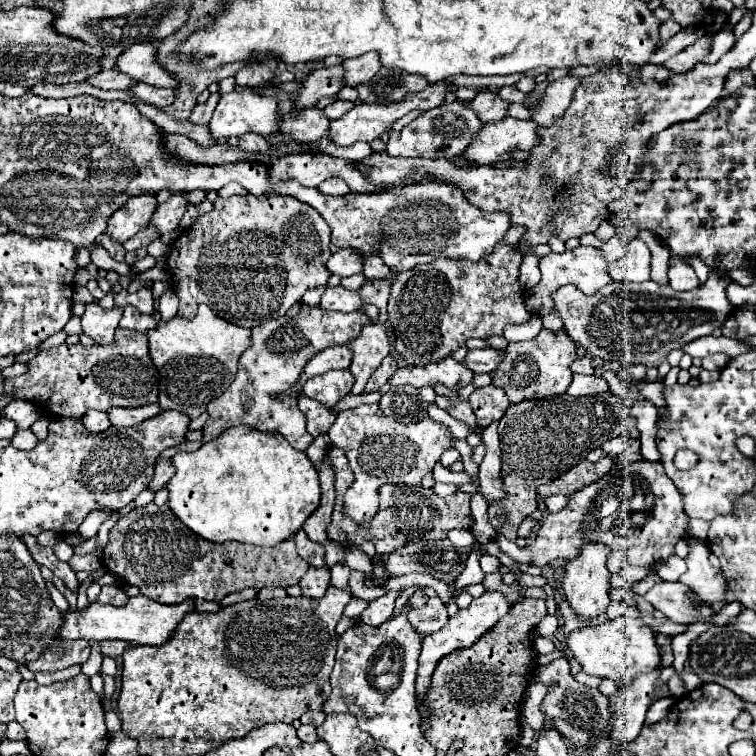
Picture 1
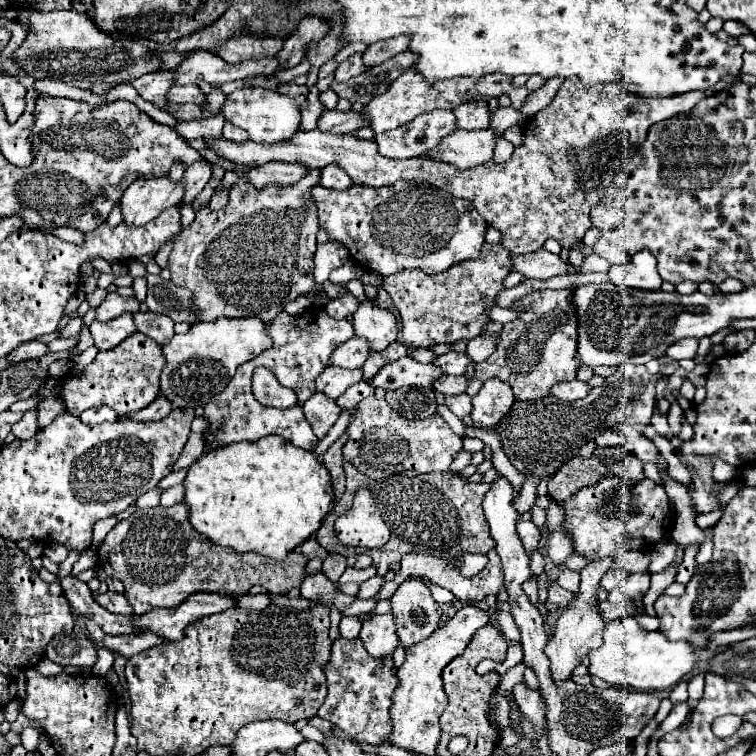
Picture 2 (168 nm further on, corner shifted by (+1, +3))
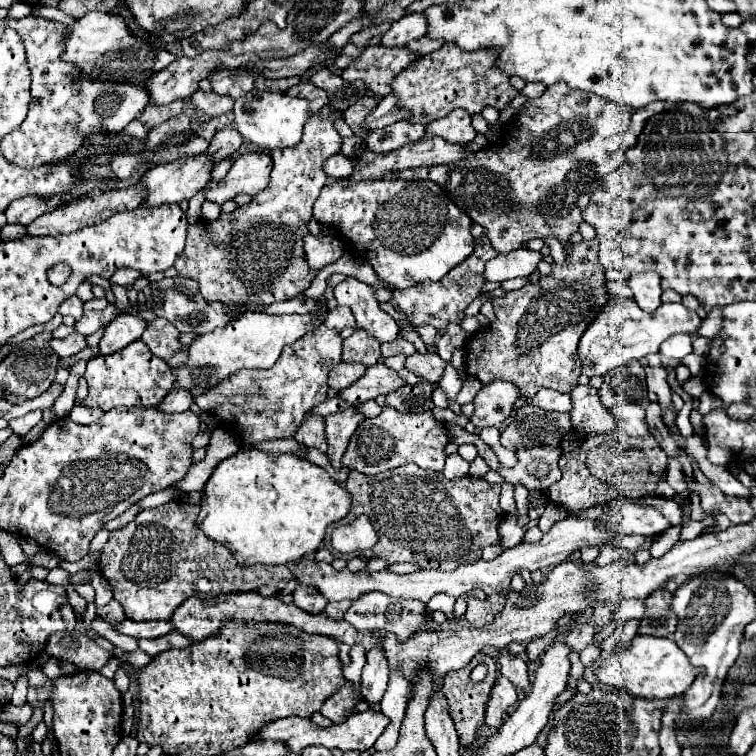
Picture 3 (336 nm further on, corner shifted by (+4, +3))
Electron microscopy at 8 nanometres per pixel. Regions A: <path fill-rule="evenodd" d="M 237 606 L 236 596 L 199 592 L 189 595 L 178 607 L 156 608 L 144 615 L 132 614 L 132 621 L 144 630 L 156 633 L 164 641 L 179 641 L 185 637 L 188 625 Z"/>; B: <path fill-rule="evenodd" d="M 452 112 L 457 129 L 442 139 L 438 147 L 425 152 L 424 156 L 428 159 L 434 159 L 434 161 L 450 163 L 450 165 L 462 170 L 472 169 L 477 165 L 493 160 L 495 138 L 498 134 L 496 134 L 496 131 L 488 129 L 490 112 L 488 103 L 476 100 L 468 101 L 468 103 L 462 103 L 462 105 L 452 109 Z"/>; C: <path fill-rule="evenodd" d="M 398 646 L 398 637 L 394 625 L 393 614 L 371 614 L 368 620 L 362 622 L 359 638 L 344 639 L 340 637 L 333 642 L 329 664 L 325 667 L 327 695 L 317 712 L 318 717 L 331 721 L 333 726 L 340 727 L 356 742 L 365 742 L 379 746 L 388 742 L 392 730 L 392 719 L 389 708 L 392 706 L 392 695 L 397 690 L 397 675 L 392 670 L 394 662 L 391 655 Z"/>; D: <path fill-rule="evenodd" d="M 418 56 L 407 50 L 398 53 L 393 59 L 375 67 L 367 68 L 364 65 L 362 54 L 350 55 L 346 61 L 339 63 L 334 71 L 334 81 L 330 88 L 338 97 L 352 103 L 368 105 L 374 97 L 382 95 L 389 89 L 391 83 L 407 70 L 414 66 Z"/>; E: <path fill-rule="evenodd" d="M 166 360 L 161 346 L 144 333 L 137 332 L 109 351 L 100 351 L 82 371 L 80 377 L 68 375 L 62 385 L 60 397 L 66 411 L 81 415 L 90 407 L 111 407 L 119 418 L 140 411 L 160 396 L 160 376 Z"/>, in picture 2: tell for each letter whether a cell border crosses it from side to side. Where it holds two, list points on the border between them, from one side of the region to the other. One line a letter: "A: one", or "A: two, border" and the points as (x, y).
A: one
B: two, border (487, 128), (472, 130), (457, 129)
C: two, border (360, 637), (362, 646), (372, 656), (375, 658), (390, 657)
D: two, border (368, 70), (364, 70), (346, 80), (334, 81)
E: one

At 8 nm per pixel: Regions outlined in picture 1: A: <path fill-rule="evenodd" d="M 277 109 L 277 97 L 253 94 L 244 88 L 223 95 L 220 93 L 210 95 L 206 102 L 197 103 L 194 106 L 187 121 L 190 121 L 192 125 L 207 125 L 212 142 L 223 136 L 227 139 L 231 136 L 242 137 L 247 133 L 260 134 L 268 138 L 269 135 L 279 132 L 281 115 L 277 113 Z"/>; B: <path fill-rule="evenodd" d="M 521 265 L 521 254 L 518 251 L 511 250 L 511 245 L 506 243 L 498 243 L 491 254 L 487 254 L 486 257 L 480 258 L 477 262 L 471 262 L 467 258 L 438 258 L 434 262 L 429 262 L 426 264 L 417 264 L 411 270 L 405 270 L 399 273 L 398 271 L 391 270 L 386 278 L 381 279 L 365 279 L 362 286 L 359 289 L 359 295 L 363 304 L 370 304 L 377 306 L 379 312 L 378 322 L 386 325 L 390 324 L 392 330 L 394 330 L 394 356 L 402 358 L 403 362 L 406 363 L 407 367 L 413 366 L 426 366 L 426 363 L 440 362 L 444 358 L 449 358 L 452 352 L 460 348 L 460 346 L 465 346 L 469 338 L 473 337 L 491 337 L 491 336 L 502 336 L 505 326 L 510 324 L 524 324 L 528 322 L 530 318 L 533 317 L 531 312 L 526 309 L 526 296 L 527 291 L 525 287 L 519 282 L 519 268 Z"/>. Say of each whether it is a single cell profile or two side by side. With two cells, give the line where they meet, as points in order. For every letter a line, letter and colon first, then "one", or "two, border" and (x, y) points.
A: two, border (221, 95), (213, 110), (207, 125)
B: two, border (399, 273), (391, 284), (387, 299), (387, 322)

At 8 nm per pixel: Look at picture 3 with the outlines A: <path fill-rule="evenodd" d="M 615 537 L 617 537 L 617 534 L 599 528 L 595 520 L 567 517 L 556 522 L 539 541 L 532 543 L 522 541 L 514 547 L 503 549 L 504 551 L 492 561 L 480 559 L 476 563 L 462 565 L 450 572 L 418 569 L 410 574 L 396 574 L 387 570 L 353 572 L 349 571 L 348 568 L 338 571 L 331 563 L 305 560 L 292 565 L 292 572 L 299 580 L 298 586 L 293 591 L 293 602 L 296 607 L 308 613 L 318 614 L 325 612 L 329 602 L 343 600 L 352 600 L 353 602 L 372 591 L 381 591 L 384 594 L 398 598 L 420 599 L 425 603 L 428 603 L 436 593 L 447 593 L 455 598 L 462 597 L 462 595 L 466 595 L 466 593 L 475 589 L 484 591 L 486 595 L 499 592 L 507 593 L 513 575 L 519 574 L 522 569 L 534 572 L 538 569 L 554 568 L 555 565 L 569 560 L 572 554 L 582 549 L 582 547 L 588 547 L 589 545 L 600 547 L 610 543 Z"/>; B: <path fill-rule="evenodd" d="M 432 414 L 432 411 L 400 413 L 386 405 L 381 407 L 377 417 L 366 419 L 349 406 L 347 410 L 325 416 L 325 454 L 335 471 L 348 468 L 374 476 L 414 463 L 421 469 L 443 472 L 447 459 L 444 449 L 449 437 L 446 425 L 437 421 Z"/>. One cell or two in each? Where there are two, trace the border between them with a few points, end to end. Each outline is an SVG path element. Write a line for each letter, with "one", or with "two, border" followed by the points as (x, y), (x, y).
A: two, border (299, 584), (314, 586), (329, 601)
B: two, border (364, 418), (349, 438), (340, 459), (343, 467)

